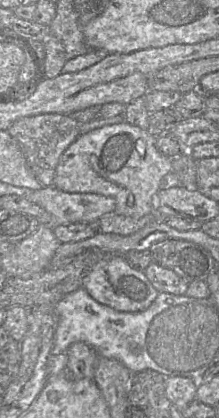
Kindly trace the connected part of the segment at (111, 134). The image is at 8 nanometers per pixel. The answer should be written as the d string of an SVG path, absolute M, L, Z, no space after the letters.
M127 122L107 125L97 129L94 129L88 133L79 135L65 150L61 156L59 163L55 170L55 176L53 180L53 186L61 191L67 193L94 193L107 197L112 197L116 201L116 207L114 212L119 215L128 217L139 218L155 211L155 198L157 193L161 189L161 180L172 170L172 159L162 155L156 148L155 145L156 137L150 132L143 130L137 126L128 124Z

